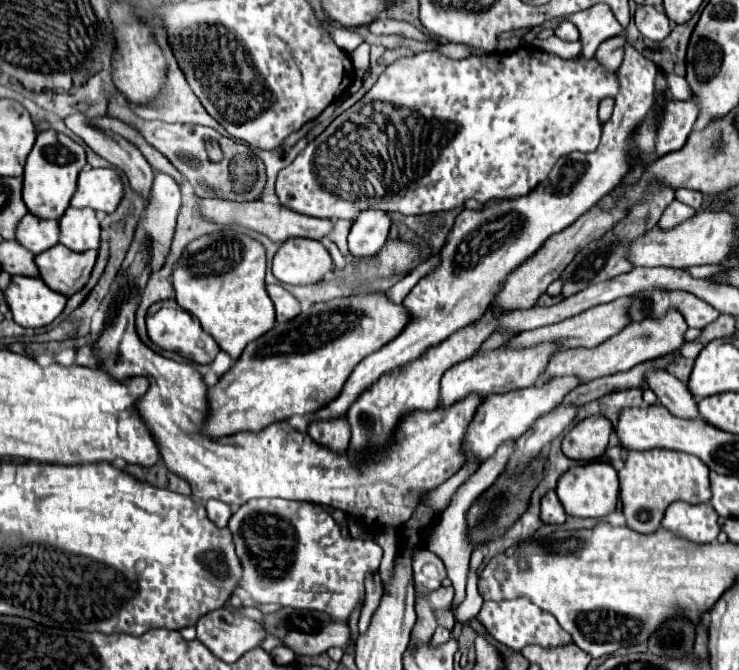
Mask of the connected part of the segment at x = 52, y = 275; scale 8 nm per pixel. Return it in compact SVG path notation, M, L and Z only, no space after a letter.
M57 243L45 253L39 253L35 257L35 263L47 287L71 297L89 281L95 259L97 259L97 251L77 253Z

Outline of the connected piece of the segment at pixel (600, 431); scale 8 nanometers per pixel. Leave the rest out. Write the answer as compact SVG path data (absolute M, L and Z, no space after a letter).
M593 415L579 421L563 439L563 453L575 461L595 461L599 459L611 437L613 425L603 415Z

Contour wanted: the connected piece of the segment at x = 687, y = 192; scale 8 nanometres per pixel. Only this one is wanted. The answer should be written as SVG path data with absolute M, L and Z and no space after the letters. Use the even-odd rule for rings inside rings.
M677 189L675 191L675 197L681 201L681 203L687 203L687 205L691 205L691 207L695 207L695 209L699 209L701 205L703 205L703 201L701 201L701 193L699 191L693 191L693 189Z

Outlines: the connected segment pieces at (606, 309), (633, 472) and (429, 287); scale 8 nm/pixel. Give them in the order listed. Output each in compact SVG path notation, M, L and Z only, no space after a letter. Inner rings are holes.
M621 297L621 299L609 301L609 303L591 307L589 311L583 311L581 315L575 315L573 319L565 319L565 321L549 325L549 327L521 331L517 337L513 337L509 341L509 345L511 347L531 347L531 345L543 343L543 341L561 341L561 345L565 345L565 347L595 347L597 343L603 343L605 339L609 339L611 335L619 333L623 327L627 327L631 323L629 307L631 307L631 299L629 297Z
M651 449L651 451L627 451L623 469L619 471L619 499L623 503L623 515L627 527L637 533L653 533L659 529L665 509L673 501L685 503L707 503L711 499L709 489L709 467L695 455L671 451L671 449Z
M625 43L625 59L619 67L621 89L615 97L611 119L603 123L599 147L593 153L571 153L561 157L551 169L547 181L539 183L527 195L519 195L517 199L495 199L491 203L485 203L481 211L463 209L457 215L455 227L449 231L447 241L439 251L441 265L427 273L403 301L403 305L411 313L411 321L407 323L407 327L401 331L399 337L365 357L353 369L341 395L327 407L317 411L313 419L335 419L345 415L353 401L361 395L361 391L375 383L383 373L389 373L397 367L403 367L405 363L411 363L413 359L419 359L425 349L441 343L457 329L477 321L493 303L495 295L503 287L501 283L505 283L511 271L533 257L551 235L569 227L585 211L597 205L609 191L615 189L621 177L629 171L629 137L635 125L651 109L657 71L659 67L653 61L637 53L631 43Z

